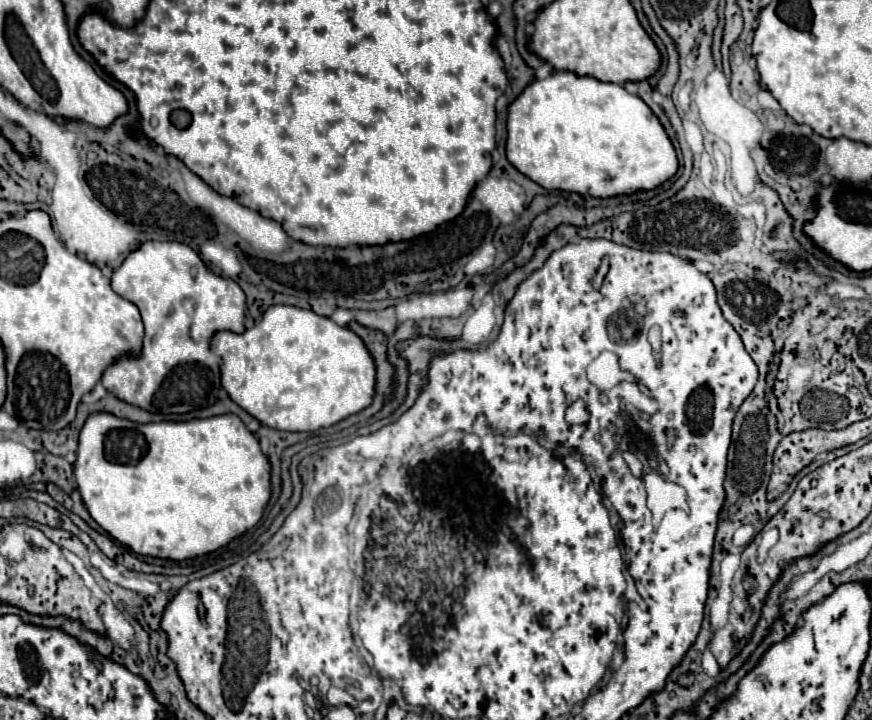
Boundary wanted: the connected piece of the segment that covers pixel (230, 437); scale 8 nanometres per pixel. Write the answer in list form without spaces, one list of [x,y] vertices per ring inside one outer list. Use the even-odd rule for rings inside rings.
[[[91,414],[79,436],[75,480],[77,480],[77,490],[81,492],[81,498],[89,510],[91,518],[105,532],[109,532],[117,542],[121,542],[125,548],[129,548],[135,554],[167,558],[167,560],[189,560],[189,558],[205,556],[209,552],[215,552],[215,550],[227,546],[233,538],[243,536],[247,530],[251,530],[261,520],[263,510],[267,508],[271,492],[273,492],[271,490],[271,462],[263,454],[255,434],[249,432],[247,426],[243,424],[243,420],[235,414],[213,416],[213,418],[205,418],[205,420],[189,420],[189,422],[151,422],[151,424],[133,424],[133,422],[115,418],[113,414]]]

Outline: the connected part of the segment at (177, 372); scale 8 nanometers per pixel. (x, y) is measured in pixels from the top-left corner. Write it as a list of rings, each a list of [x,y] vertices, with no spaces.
[[[145,242],[137,250],[133,250],[127,260],[113,272],[111,288],[125,300],[133,302],[145,324],[145,340],[143,352],[139,358],[125,356],[111,364],[101,382],[103,386],[115,394],[119,400],[137,406],[147,412],[161,414],[187,414],[201,408],[207,408],[211,402],[215,404],[225,396],[221,388],[221,360],[211,352],[211,338],[215,332],[245,332],[245,294],[235,280],[215,276],[201,262],[199,254],[185,244],[179,242]]]

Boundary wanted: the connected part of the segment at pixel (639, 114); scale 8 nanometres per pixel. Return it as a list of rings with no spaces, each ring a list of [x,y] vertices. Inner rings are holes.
[[[553,72],[545,80],[535,80],[509,106],[507,158],[519,172],[547,190],[575,192],[595,198],[653,190],[675,176],[679,168],[675,146],[671,144],[665,128],[637,94],[629,94],[621,84],[577,76],[575,72]]]

